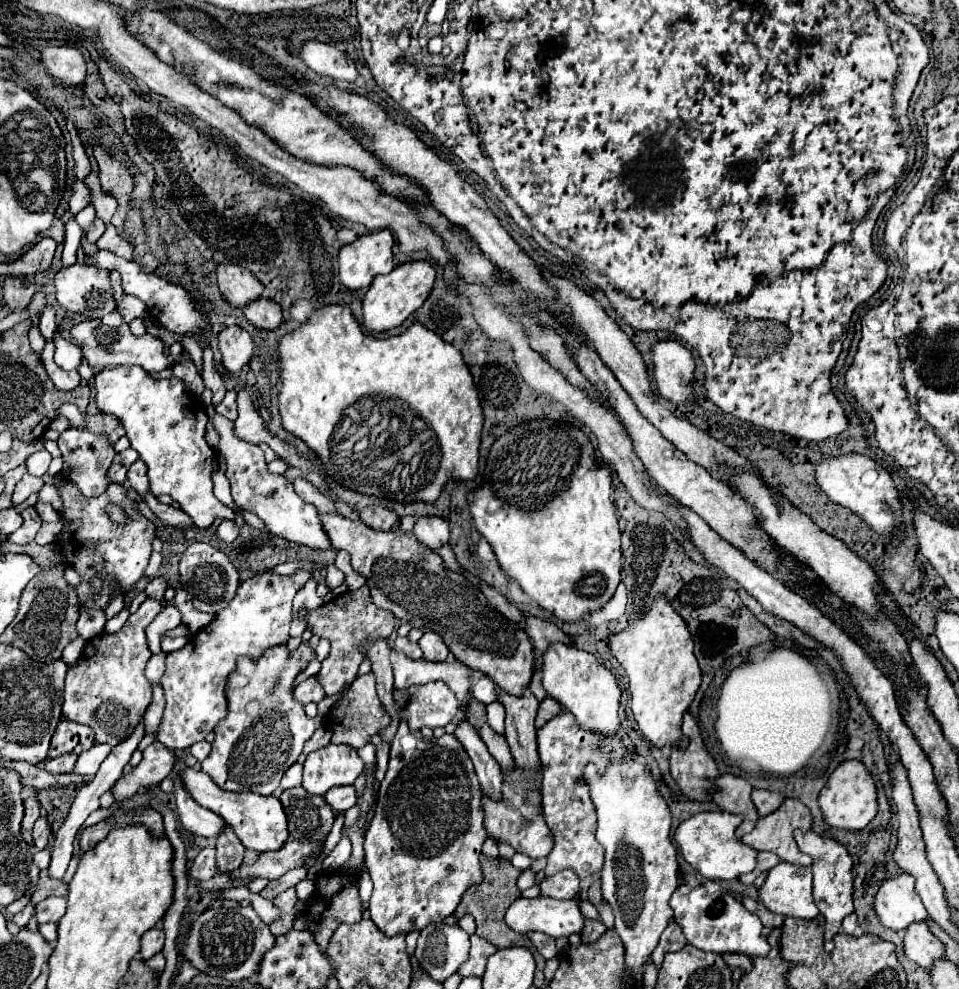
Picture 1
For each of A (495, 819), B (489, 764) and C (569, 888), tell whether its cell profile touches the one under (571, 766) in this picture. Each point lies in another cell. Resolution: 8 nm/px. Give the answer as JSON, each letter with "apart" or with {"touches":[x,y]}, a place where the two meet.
{"A":{"touches":[543,813]},"B":"apart","C":{"touches":[565,869]}}

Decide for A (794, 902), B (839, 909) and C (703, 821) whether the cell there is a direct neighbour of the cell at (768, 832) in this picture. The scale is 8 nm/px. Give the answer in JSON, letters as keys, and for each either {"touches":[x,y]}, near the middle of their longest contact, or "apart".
{"A":{"touches":[795,864]},"B":{"touches":[798,846]},"C":{"touches":[748,845]}}

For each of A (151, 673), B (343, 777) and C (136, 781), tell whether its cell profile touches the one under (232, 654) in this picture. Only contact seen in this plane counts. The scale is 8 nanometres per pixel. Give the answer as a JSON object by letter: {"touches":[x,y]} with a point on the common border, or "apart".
{"A":{"touches":[165,668]},"B":"apart","C":{"touches":[166,746]}}

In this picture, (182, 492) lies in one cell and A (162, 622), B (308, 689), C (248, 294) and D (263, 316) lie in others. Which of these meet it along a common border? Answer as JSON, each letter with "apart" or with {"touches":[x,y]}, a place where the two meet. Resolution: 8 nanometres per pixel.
{"A":"apart","B":"apart","C":"apart","D":"apart"}

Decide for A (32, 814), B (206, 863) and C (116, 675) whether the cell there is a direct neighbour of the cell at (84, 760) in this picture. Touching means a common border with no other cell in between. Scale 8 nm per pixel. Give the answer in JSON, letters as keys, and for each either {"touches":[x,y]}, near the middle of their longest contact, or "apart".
{"A":"apart","B":"apart","C":{"touches":[104,743]}}

